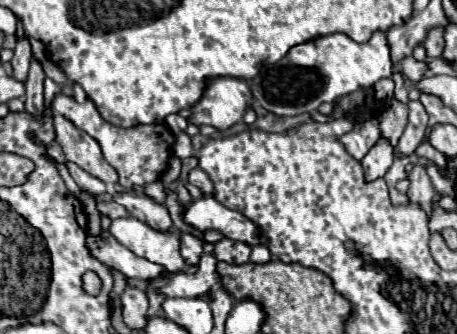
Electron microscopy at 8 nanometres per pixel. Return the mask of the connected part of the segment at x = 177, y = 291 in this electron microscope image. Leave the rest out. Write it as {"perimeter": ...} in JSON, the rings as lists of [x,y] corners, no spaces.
{"perimeter":[[[205,242],[203,245],[203,254],[199,261],[199,271],[195,275],[189,273],[177,273],[169,283],[161,289],[167,297],[199,297],[207,293],[217,281],[217,271],[215,271],[214,245]]]}

